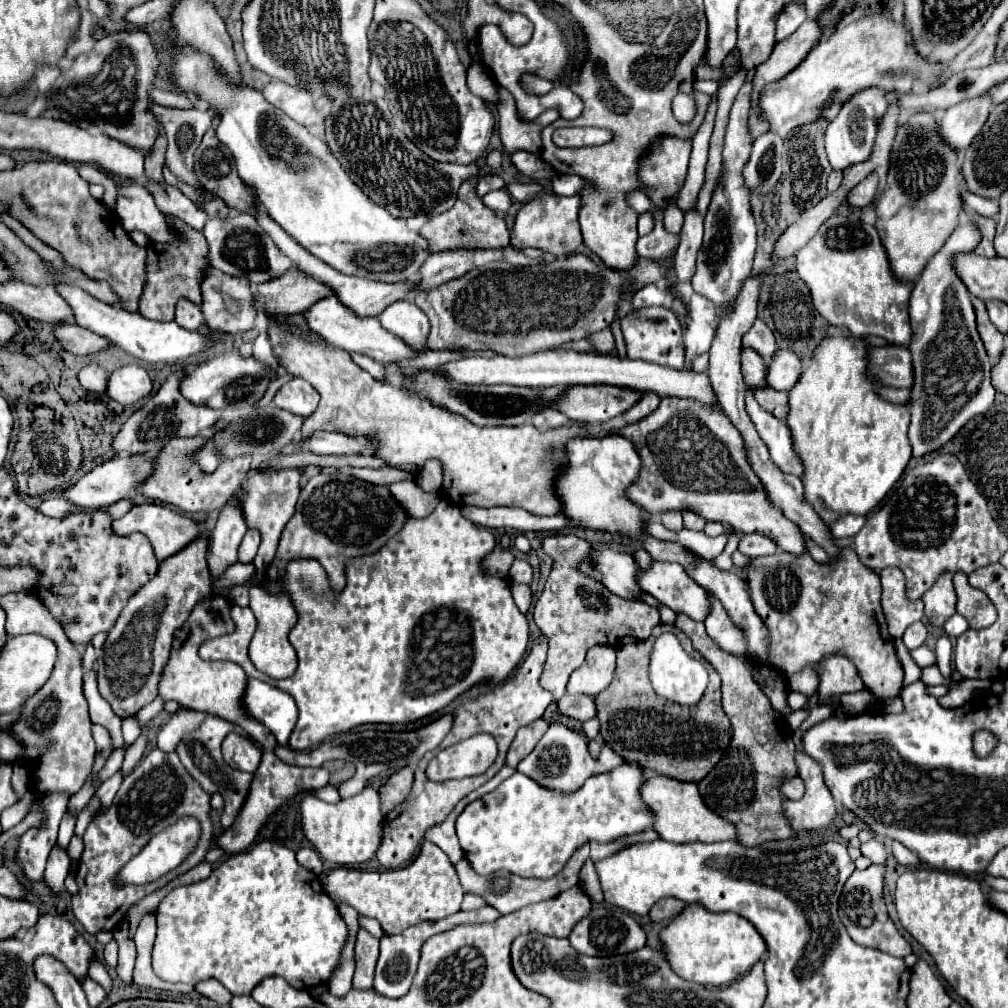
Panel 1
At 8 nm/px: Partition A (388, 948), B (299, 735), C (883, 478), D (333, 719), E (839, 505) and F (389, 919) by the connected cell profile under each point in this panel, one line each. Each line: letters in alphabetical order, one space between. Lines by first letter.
A
B D
C E
F

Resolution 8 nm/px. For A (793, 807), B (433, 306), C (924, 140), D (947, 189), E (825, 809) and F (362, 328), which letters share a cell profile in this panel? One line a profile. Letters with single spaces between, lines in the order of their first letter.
A E
B
C D
F

